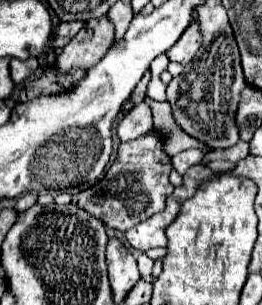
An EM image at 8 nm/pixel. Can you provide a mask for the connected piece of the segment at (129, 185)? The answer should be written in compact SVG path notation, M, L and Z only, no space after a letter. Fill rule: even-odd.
M151 130L149 134L139 136L137 140L121 144L117 160L105 172L103 180L99 180L91 190L75 194L73 204L85 208L103 224L119 232L125 232L135 224L151 218L153 214L163 210L165 198L173 192L173 186L169 184L169 172L173 166L163 146L165 138L157 130Z

